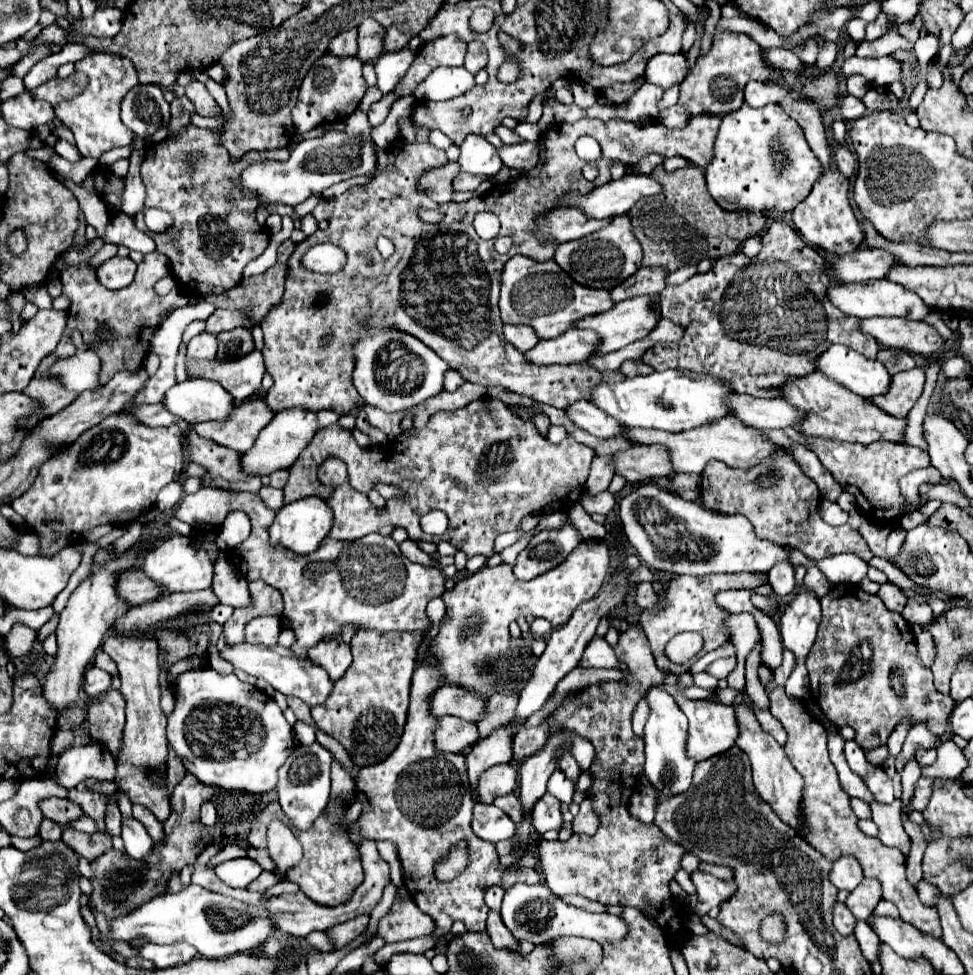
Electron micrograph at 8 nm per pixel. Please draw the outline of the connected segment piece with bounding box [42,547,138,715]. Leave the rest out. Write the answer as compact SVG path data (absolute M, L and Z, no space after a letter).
M138 547L128 549L124 555L120 555L116 559L112 559L112 555L106 553L106 551L98 551L96 561L100 563L100 567L94 569L92 577L88 577L86 581L82 581L76 587L68 605L60 613L60 623L58 623L58 629L56 629L58 651L54 655L54 663L48 671L44 687L42 687L42 697L46 699L50 709L54 709L56 715L66 713L66 709L70 709L76 703L76 699L82 691L82 677L84 677L86 667L94 661L94 655L100 649L102 639L108 633L108 629L128 609L128 603L124 603L116 595L114 583L116 583L116 575L120 571L126 571L128 567L132 567L136 563L136 551L138 551Z

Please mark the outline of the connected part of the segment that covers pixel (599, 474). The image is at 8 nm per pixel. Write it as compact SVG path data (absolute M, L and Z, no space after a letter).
M594 457L592 469L590 469L590 475L588 475L588 481L586 481L586 491L590 495L602 493L610 485L610 481L614 477L614 471L608 465L608 461L610 461L610 457Z

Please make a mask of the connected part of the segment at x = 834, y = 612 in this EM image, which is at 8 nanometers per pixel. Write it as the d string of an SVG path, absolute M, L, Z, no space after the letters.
M858 585L832 591L838 593L820 599L822 623L806 659L810 691L822 713L836 725L850 725L862 749L886 745L892 729L904 717L912 717L916 723L926 719L936 737L944 735L954 699L938 693L932 685L932 671L920 665L910 623L886 609L878 595L868 595Z

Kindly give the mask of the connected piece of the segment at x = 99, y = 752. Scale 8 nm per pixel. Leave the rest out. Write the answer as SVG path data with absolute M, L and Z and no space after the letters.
M90 741L66 749L56 765L56 775L60 785L72 789L90 775L112 781L116 777L114 769L116 763L106 745L102 745L100 741Z

